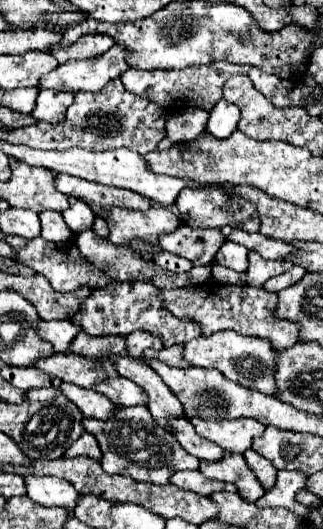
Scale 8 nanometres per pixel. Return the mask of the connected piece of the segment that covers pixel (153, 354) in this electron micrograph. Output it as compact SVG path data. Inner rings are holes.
M173 345L173 347L163 347L161 351L153 351L153 349L145 349L143 357L145 359L159 359L171 367L187 367L189 363L185 361L183 353L181 353L181 345Z

